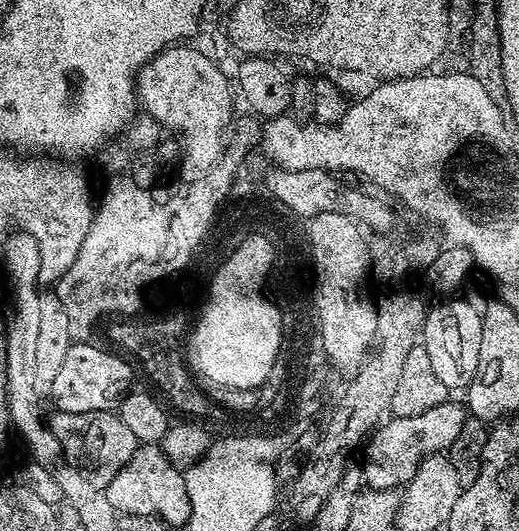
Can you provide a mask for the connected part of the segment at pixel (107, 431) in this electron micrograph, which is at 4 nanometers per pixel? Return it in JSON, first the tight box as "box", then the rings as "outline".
{"box":[49,411,141,489],"outline":[[[55,411],[49,419],[52,437],[60,442],[65,463],[81,473],[90,484],[106,489],[109,481],[121,473],[121,469],[141,446],[139,439],[121,421],[115,411],[94,411],[93,413],[65,413]]]}

